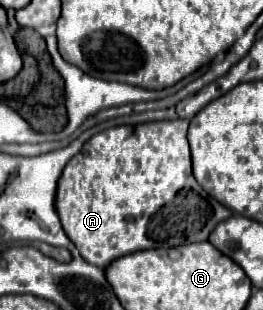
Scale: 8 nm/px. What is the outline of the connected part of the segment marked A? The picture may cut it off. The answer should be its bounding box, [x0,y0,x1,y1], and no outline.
[54,121,232,269]

